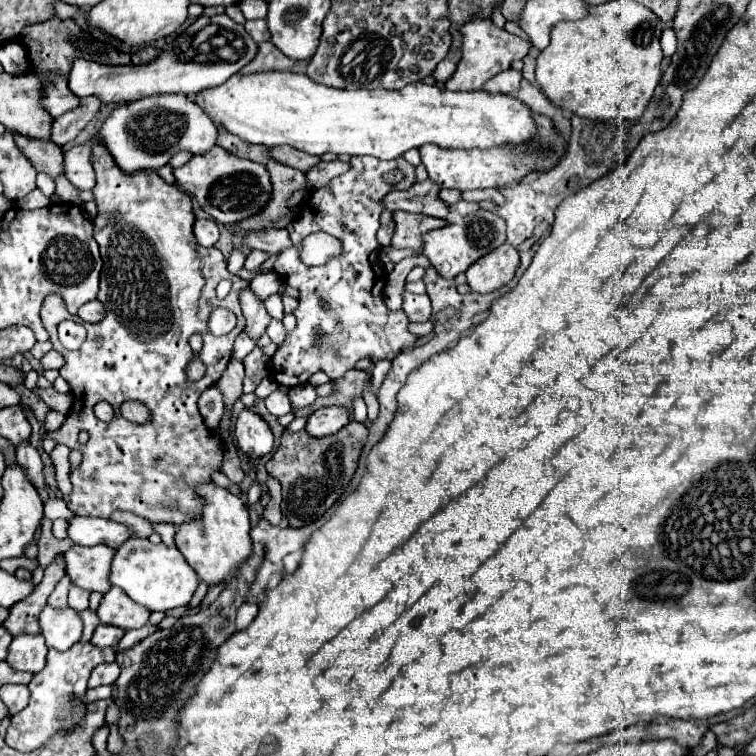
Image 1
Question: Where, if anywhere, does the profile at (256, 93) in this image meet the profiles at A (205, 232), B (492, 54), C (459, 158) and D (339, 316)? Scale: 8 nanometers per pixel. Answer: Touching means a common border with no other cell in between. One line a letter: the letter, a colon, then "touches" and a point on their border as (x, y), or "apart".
A: apart
B: touches (463, 90)
C: touches (486, 148)
D: touches (376, 157)

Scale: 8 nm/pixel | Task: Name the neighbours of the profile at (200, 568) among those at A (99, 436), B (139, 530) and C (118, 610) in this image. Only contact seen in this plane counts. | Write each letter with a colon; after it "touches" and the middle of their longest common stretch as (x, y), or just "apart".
A: touches (203, 501)
B: apart
C: apart

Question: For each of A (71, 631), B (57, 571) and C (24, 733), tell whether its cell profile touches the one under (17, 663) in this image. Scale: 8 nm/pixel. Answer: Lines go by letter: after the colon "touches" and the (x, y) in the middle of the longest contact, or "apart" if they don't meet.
A: touches (44, 640)
B: touches (26, 633)
C: touches (45, 662)

